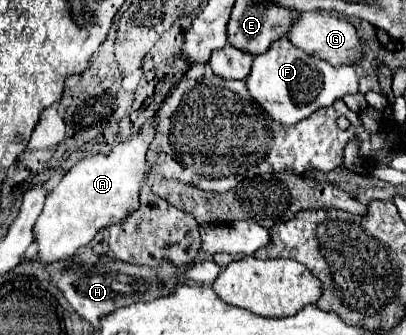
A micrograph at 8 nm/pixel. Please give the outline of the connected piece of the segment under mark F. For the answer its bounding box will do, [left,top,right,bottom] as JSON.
[247,37,359,125]

